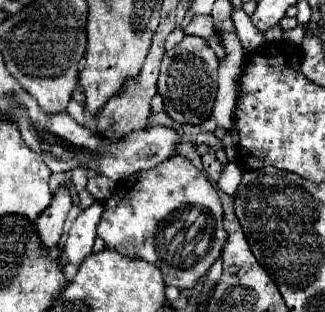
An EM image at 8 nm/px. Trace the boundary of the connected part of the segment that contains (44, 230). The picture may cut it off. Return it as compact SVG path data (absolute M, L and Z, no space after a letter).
M61 185L53 195L51 205L35 221L37 223L37 233L43 239L45 247L51 249L51 247L57 245L69 209L71 209L71 191L69 191L67 185Z

